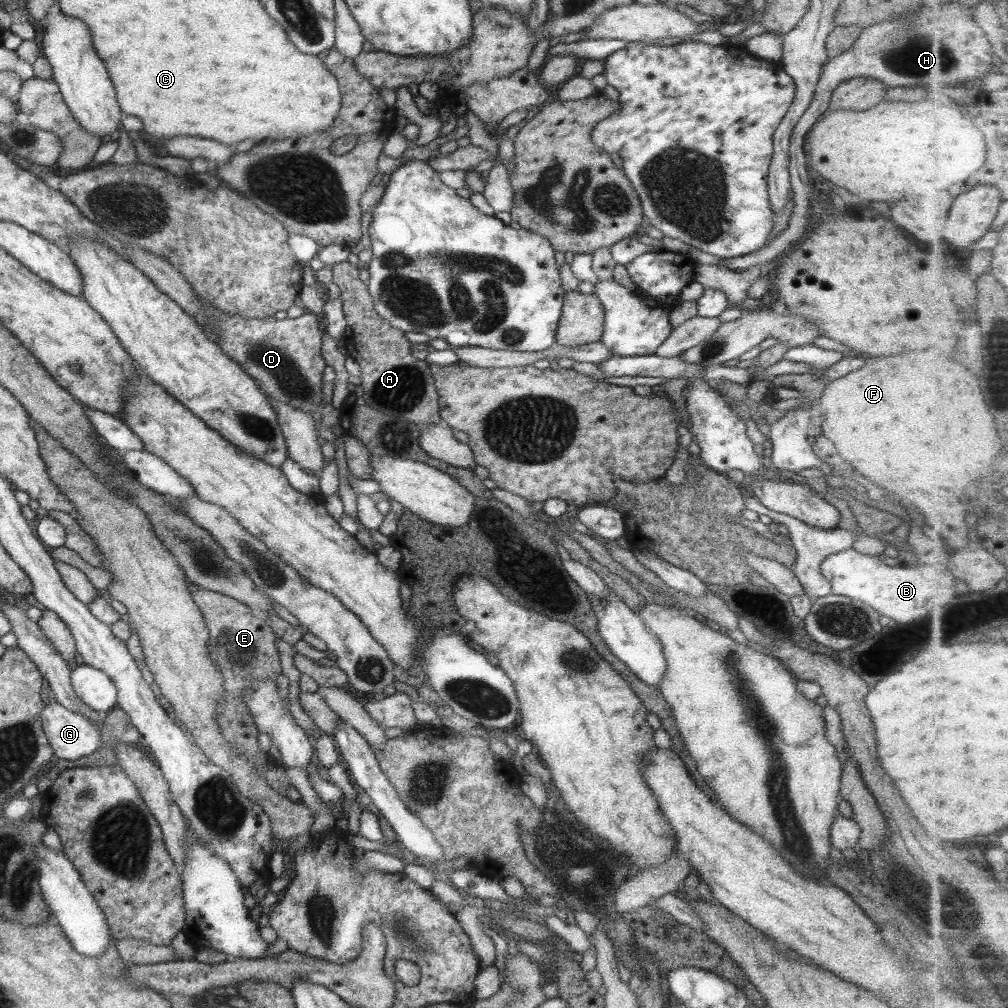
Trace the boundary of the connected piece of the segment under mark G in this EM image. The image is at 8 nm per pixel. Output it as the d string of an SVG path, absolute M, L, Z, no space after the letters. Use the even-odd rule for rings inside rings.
M55 699L42 706L41 728L53 755L76 760L101 747L98 726L82 714L63 708Z

